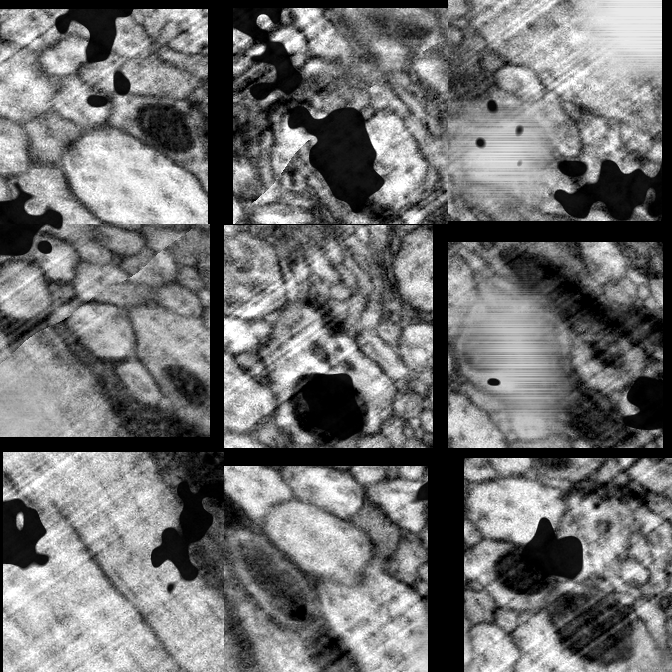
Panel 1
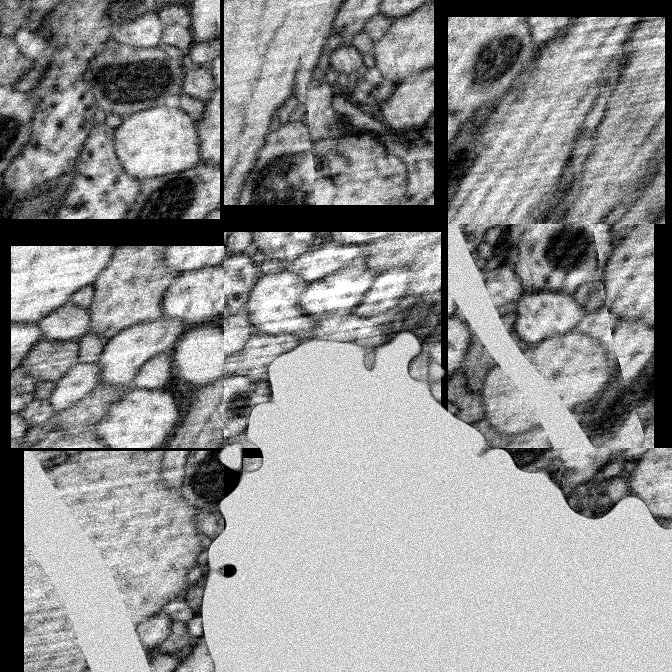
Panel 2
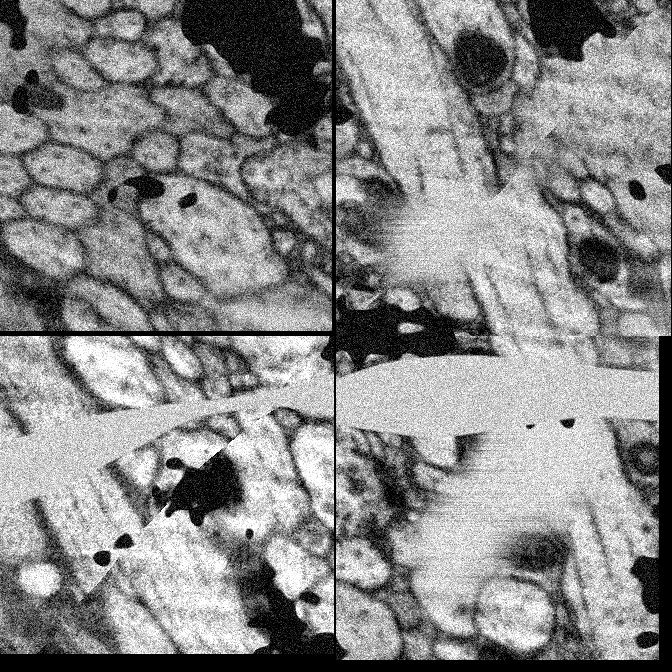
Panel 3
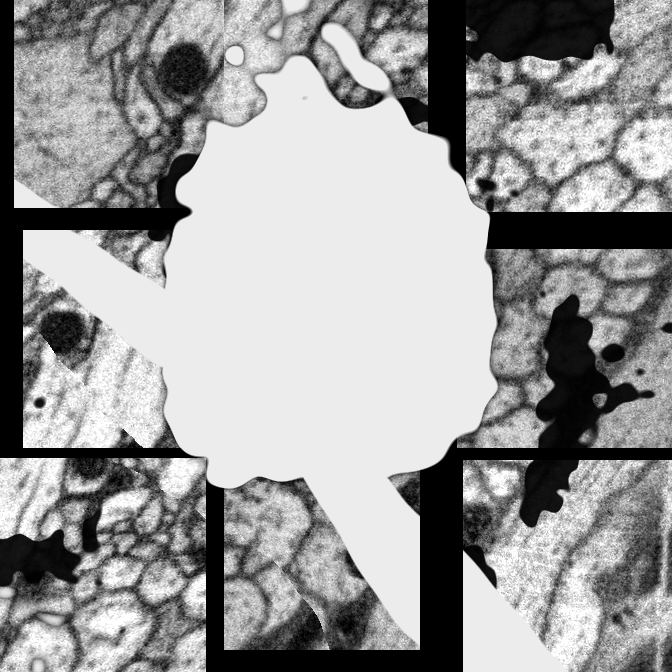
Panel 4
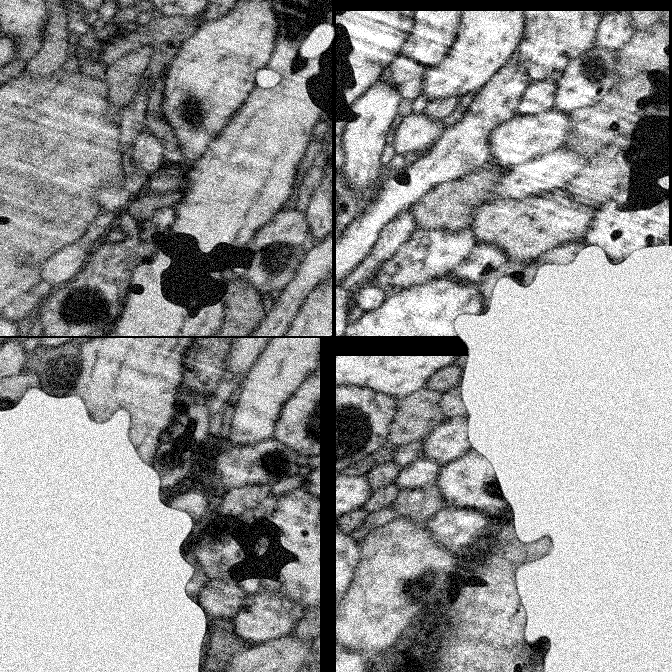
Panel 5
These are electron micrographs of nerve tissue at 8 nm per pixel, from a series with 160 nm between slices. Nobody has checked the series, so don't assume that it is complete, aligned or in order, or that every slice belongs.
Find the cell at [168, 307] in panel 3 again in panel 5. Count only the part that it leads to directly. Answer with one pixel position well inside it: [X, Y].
[415, 414]

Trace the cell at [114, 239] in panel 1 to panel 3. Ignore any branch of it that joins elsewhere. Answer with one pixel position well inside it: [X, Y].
[179, 283]

